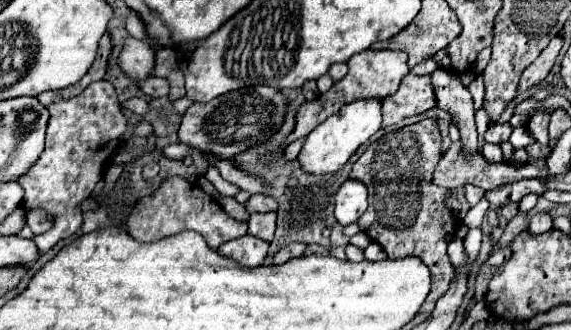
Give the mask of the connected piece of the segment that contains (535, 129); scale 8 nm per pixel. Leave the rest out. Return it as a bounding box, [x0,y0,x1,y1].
[525,109,551,145]

